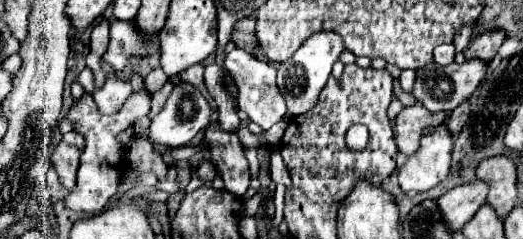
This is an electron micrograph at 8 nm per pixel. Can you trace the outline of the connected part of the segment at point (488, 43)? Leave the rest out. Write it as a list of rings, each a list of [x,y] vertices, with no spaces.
[[[485,31],[473,39],[473,43],[463,51],[465,59],[479,57],[483,61],[491,61],[505,39],[505,31]]]

